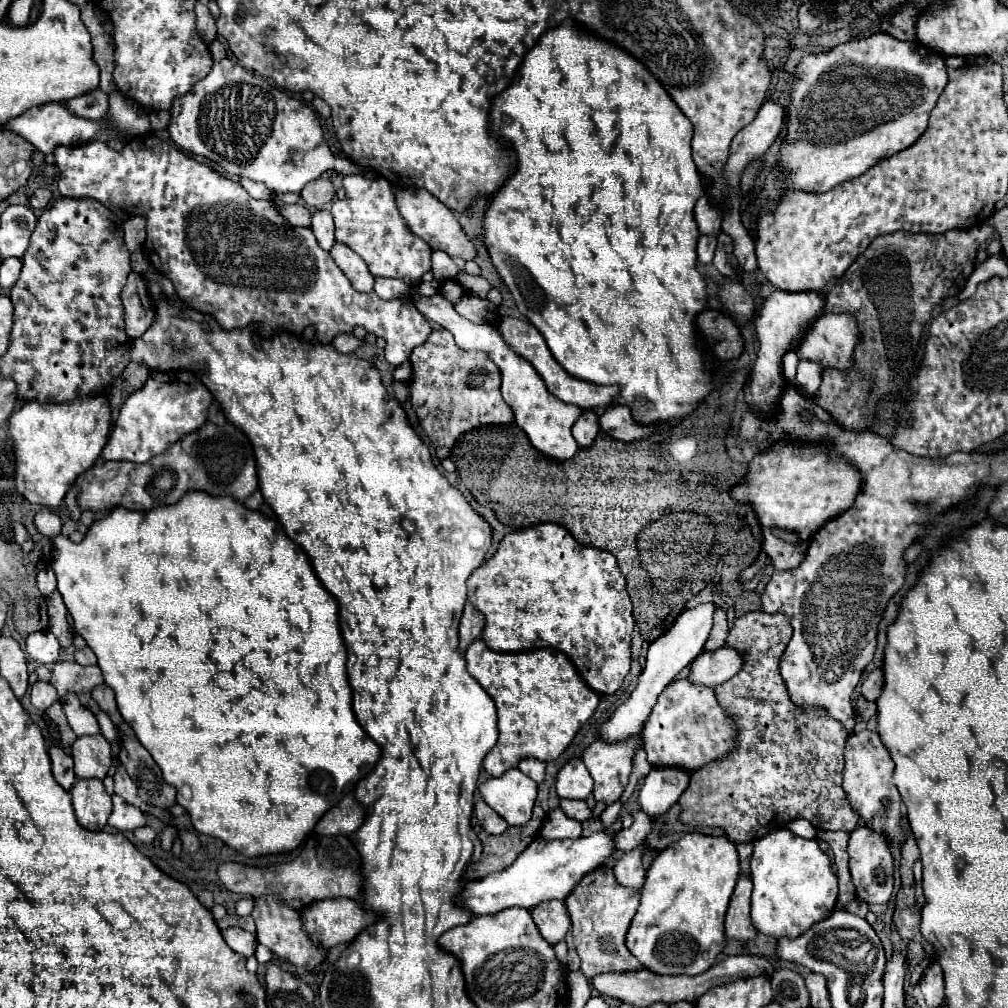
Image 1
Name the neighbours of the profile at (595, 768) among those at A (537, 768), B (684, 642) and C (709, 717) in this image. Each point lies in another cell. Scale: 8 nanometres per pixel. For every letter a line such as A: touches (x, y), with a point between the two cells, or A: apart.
A: apart
B: touches (619, 740)
C: touches (642, 738)

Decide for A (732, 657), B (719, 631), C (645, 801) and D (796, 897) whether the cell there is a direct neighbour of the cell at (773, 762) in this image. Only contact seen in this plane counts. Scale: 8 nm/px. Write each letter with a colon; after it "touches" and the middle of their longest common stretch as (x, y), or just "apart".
A: touches (737, 671)
B: touches (727, 636)
C: touches (686, 788)
D: touches (770, 832)

